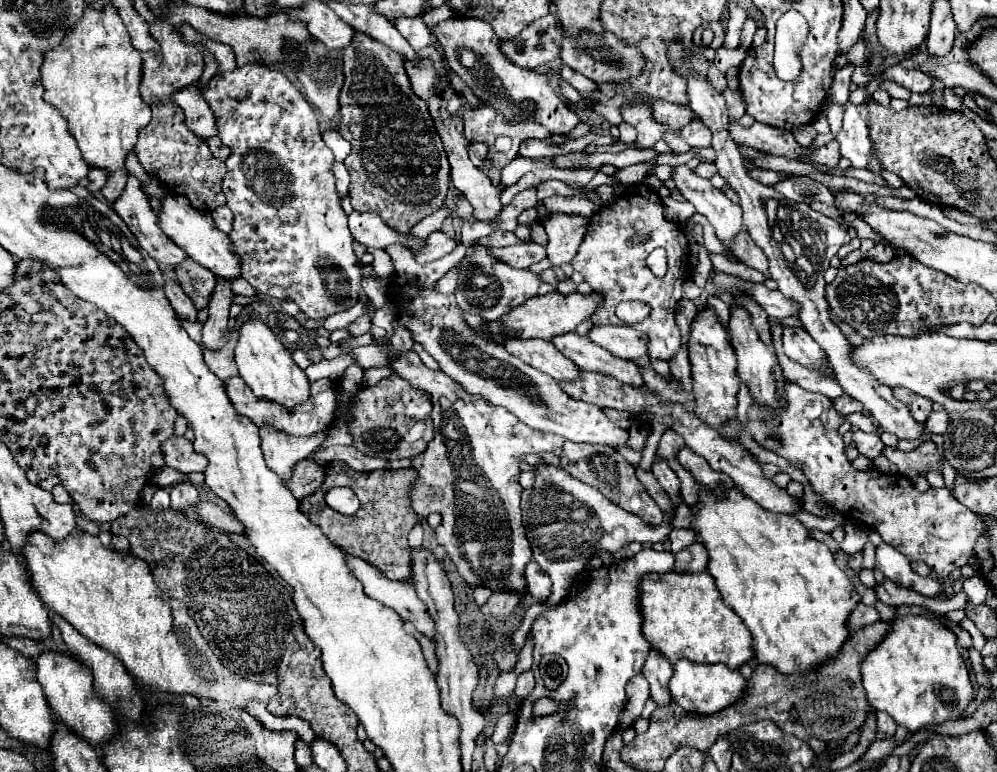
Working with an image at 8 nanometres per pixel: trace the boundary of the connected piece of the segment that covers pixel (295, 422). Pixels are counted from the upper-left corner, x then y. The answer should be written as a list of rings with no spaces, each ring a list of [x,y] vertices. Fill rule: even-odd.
[[[232,377],[232,379],[226,381],[226,393],[228,393],[234,409],[236,409],[240,415],[246,415],[254,425],[258,425],[258,427],[272,427],[272,429],[276,429],[276,431],[282,431],[282,433],[290,435],[290,437],[312,437],[312,435],[318,435],[318,433],[328,431],[328,427],[330,427],[332,421],[334,421],[336,397],[338,397],[332,379],[312,381],[312,383],[310,383],[310,397],[308,397],[304,403],[292,407],[290,411],[288,411],[288,409],[284,411],[284,405],[280,405],[280,403],[254,397],[252,389],[250,389],[240,377]]]

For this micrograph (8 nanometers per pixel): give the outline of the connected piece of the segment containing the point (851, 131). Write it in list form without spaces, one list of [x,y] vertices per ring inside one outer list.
[[[850,101],[846,103],[842,131],[838,131],[834,135],[834,141],[838,141],[842,157],[850,159],[854,169],[868,169],[870,161],[874,159],[872,141],[870,141],[868,127],[866,127],[864,119],[860,117],[856,105],[852,105]]]

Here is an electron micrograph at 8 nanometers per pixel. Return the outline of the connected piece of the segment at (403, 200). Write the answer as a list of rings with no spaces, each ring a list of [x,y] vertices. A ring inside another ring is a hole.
[[[356,33],[356,43],[342,51],[344,59],[344,85],[340,91],[340,125],[338,133],[352,145],[344,165],[352,177],[348,197],[354,211],[376,213],[380,219],[398,233],[408,233],[418,221],[444,207],[446,193],[450,189],[450,165],[442,139],[428,113],[426,101],[422,101],[410,87],[404,63],[398,55],[380,47],[374,39]]]

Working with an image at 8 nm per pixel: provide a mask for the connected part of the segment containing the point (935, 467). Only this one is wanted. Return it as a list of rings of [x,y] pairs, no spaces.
[[[932,439],[924,441],[910,453],[902,453],[898,447],[884,447],[882,453],[898,467],[902,475],[908,475],[912,471],[918,475],[926,475],[928,471],[942,471],[942,455]]]

